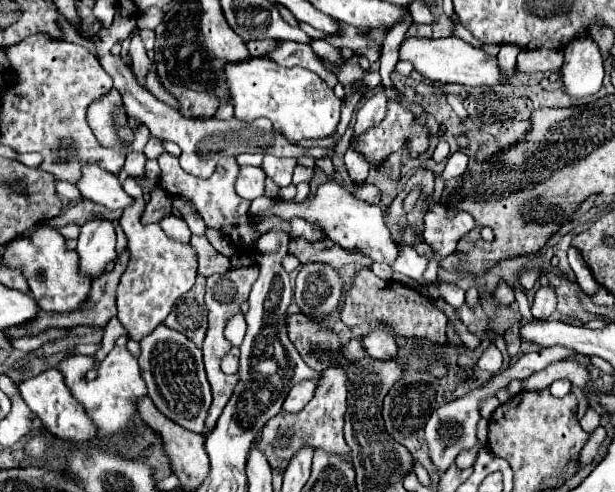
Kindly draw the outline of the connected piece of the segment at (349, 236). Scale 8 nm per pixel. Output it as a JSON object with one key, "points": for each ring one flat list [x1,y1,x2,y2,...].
{"points":[[337,182,321,184,317,188,317,194,307,196,303,202,281,200,281,202,274,203,272,199,261,196,251,202,249,215,254,222,259,221,262,215,283,220,303,218,303,220,309,220,309,224,317,224,323,232,327,232,329,238,333,238,333,242,337,242,345,250,359,250,361,254,369,256,371,260,385,262,385,264,393,264,397,258,397,244,389,236,389,230,383,224,383,210,375,204,357,200,355,196,345,192]]}

